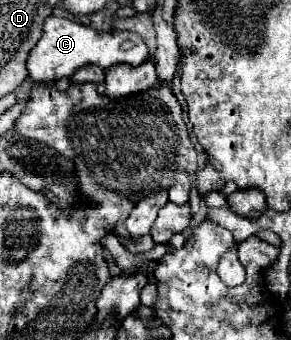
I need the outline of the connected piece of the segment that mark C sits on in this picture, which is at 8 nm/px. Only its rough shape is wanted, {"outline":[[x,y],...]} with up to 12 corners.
{"outline":[[50,16],[28,56],[34,82],[80,66],[140,66],[136,32],[98,32]]}

